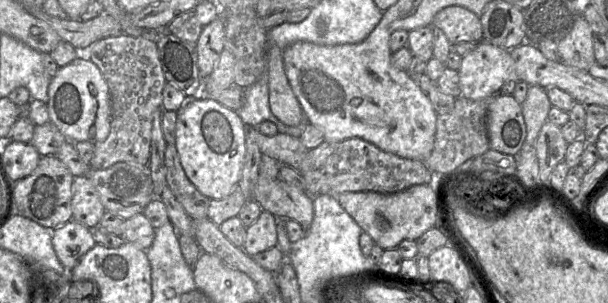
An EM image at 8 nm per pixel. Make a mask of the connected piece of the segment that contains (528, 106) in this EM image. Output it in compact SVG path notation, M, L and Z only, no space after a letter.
M537 85L529 86L526 99L521 104L526 126L523 146L534 146L543 124L547 121L551 106L546 89Z

